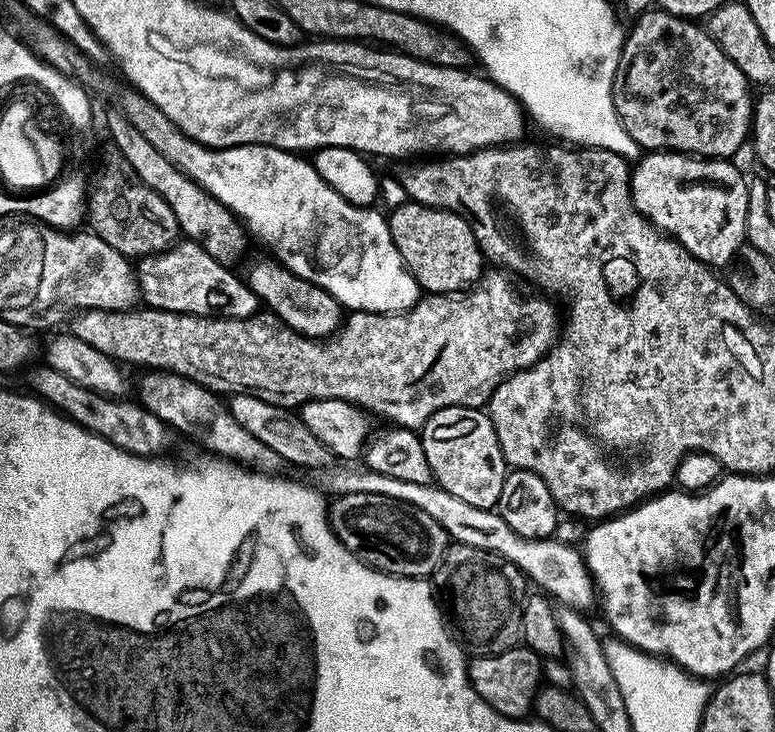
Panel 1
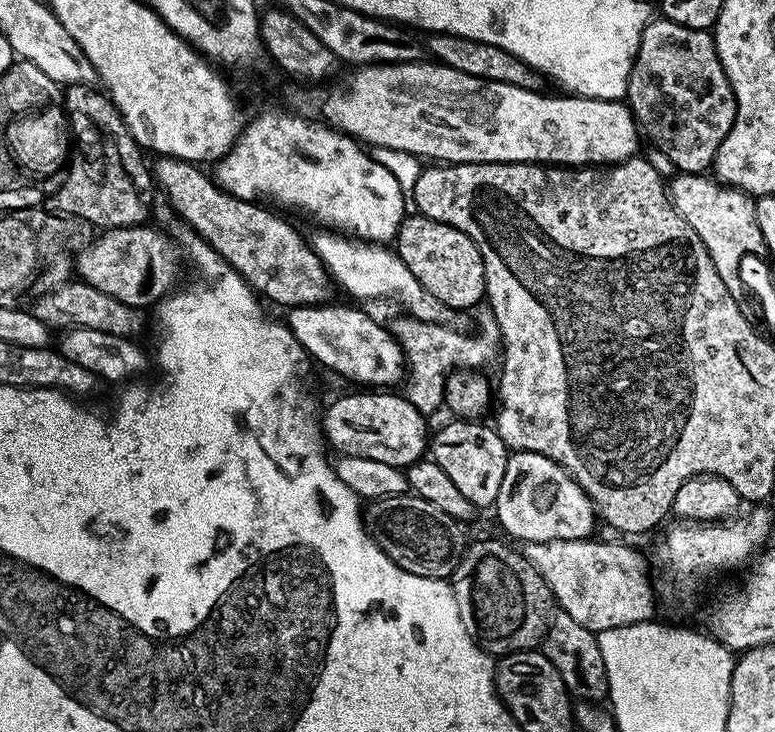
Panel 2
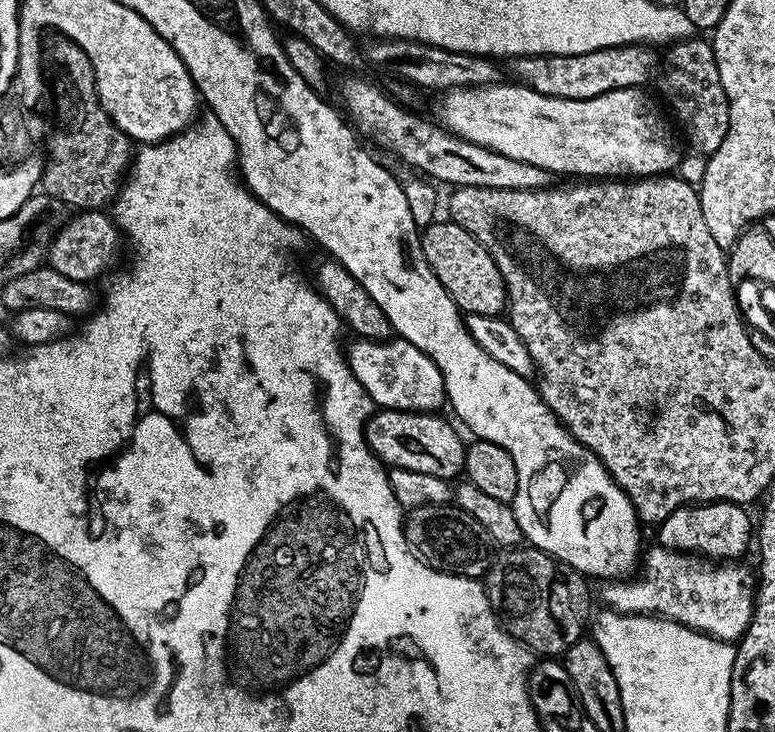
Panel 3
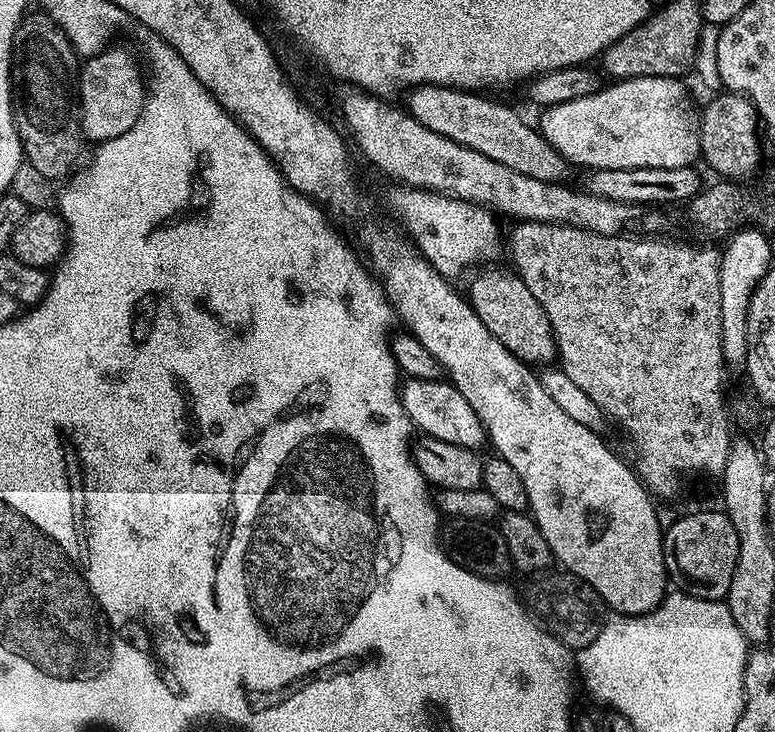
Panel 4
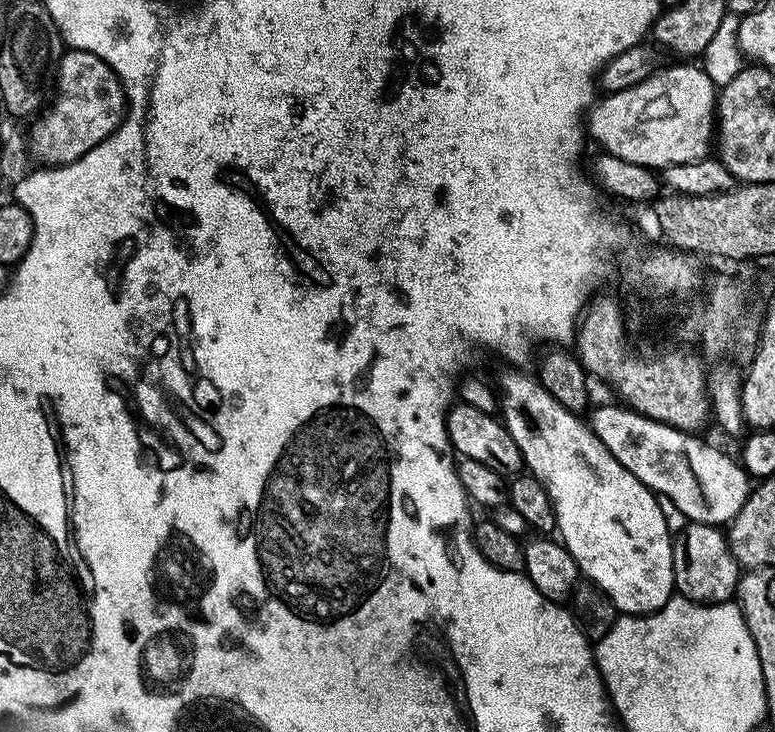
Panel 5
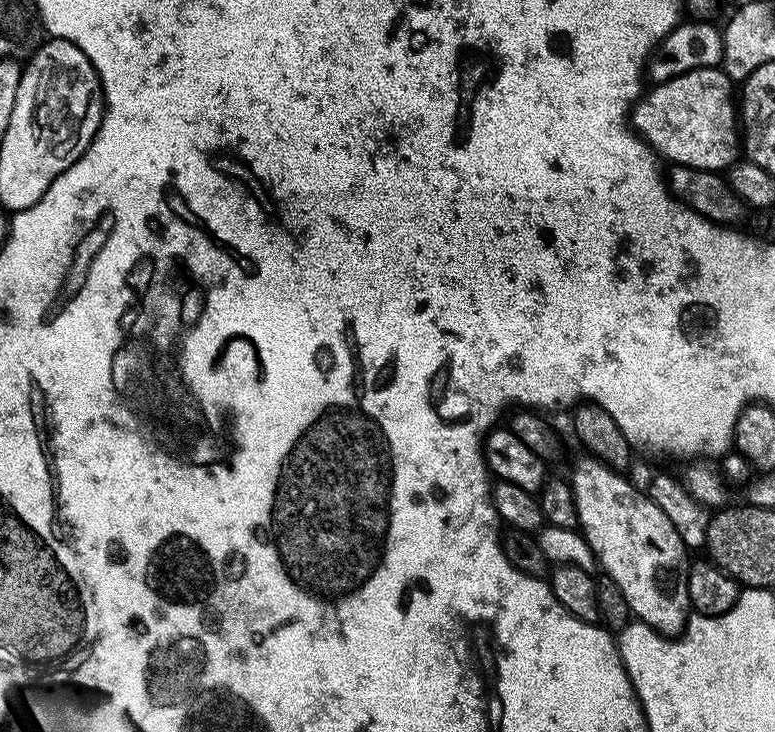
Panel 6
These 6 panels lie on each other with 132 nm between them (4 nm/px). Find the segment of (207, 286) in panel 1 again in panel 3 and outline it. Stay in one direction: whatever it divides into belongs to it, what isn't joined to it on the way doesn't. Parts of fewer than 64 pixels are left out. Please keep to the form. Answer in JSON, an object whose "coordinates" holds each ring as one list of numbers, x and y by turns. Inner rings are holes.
{"coordinates":[[80,210,69,215,60,226,60,231,48,245,46,257,47,267,58,270,66,278,74,278,74,282,92,282,112,264,116,251,122,245,122,233,116,227,115,219,104,210]]}

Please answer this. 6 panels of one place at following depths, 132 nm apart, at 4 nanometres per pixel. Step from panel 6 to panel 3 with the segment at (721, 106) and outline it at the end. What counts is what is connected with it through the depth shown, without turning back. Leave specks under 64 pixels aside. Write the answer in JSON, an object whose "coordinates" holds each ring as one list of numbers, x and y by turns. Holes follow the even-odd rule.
{"coordinates":[[519,82,488,84,485,88,450,88,443,93,438,120,464,140,553,174,565,172,576,176,572,178,647,178,671,173,679,165,682,152,676,149,676,140,664,121,665,113,656,109,655,102,644,91,643,87,623,88,598,98,567,100,543,96]]}

